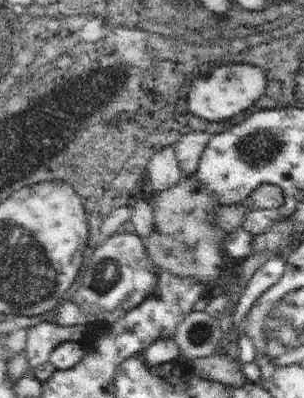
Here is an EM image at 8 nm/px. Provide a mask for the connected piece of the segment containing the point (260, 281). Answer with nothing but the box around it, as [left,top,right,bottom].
[233,256,286,323]

